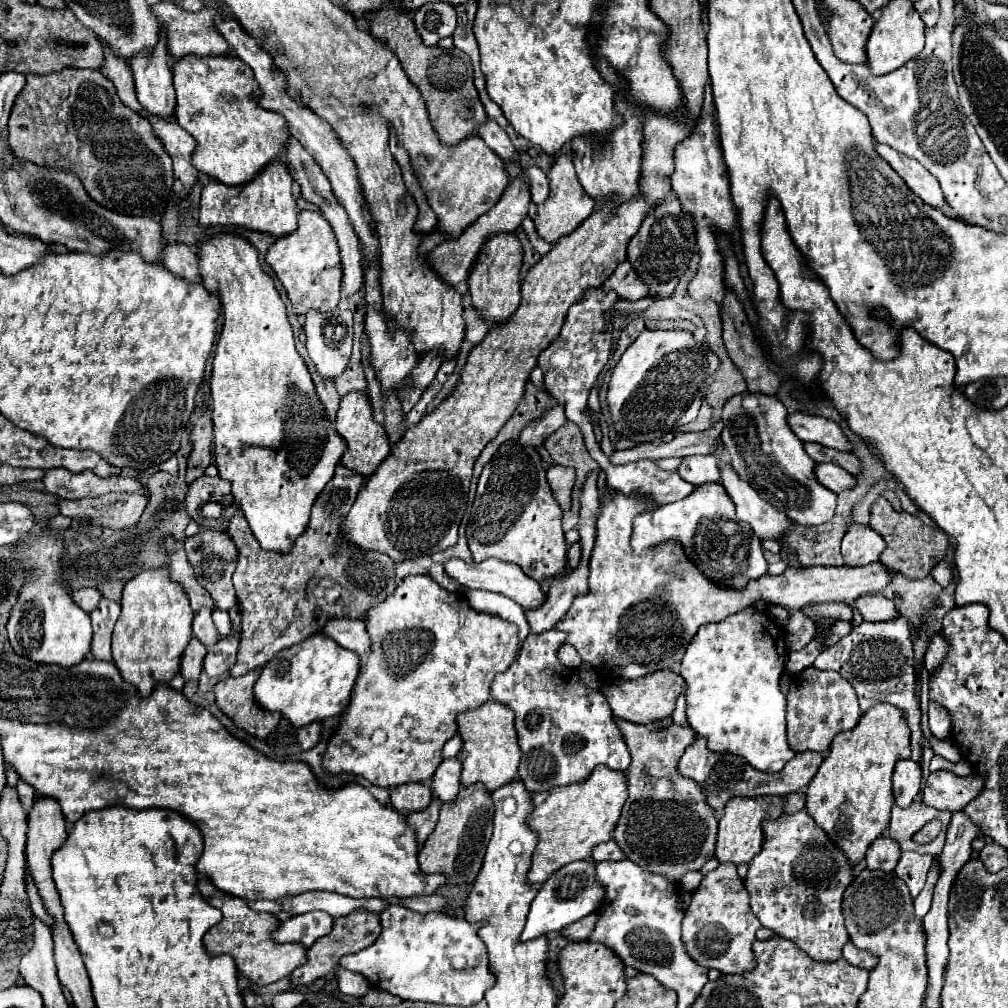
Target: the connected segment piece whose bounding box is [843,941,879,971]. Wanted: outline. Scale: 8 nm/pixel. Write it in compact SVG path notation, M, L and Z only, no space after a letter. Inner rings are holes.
M851 941L843 947L843 957L851 963L851 965L859 965L867 971L871 971L875 965L877 965L877 955L871 953L871 951L865 951L865 949L857 949Z

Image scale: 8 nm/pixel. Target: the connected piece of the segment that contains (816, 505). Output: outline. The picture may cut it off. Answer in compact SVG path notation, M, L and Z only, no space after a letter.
M763 393L735 395L723 407L721 421L725 429L721 439L739 477L743 477L765 501L801 525L821 525L833 519L837 495L817 483L813 475L815 461L805 453L803 443L789 429L787 415L789 411L777 397Z

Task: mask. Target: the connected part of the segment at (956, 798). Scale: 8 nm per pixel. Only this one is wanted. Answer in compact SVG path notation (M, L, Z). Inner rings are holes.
M935 771L929 775L923 789L923 803L935 809L963 811L983 789L983 777L977 773L969 777L957 777L951 771Z

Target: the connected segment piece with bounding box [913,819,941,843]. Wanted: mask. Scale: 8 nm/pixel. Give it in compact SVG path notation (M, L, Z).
M933 819L931 823L927 823L927 825L913 837L913 841L915 841L915 843L929 843L929 841L933 841L933 839L937 837L939 831L941 831L941 823L939 823L939 819Z

